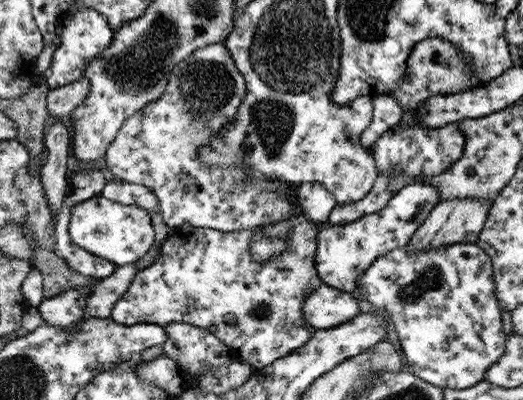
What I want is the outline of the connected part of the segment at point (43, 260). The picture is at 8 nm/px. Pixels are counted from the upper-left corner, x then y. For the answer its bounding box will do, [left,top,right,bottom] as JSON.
[33,245,102,299]

